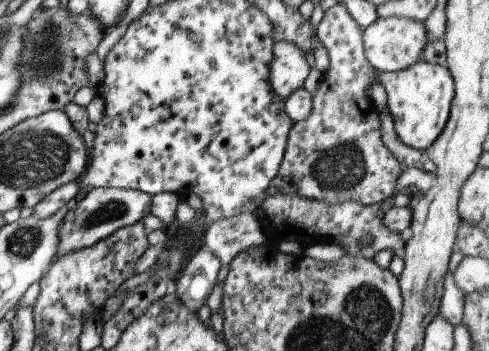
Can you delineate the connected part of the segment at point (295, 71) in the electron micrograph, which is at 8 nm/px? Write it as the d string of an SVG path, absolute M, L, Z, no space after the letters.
M278 41L273 43L273 59L269 65L269 87L283 101L299 89L309 75L309 65L305 53L293 43Z

